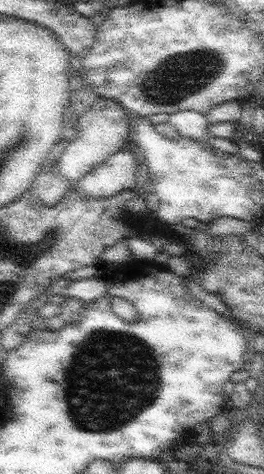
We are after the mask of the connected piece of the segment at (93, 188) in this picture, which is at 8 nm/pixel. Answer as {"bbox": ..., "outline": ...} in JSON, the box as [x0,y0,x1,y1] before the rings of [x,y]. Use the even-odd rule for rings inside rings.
{"bbox":[74,145,149,198],"outline":[[[129,145],[118,150],[116,154],[112,154],[94,170],[90,170],[74,185],[76,185],[76,190],[92,198],[112,196],[126,190],[145,196],[149,188],[136,182],[138,166],[138,160],[132,152],[132,145]]]}

